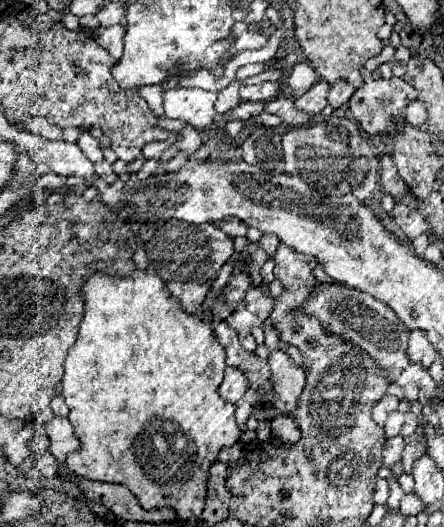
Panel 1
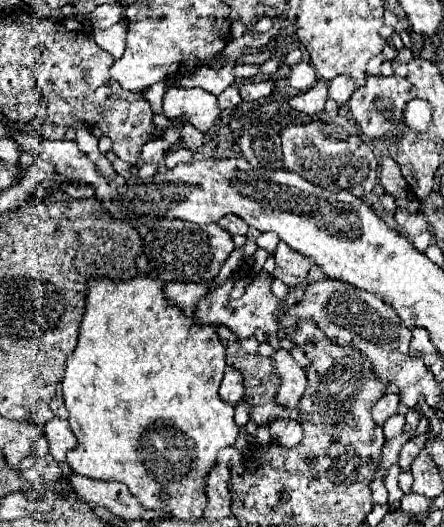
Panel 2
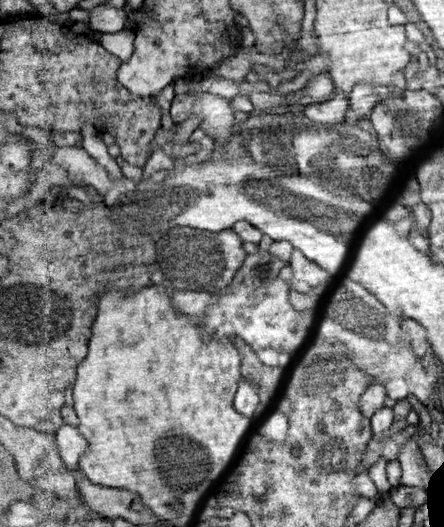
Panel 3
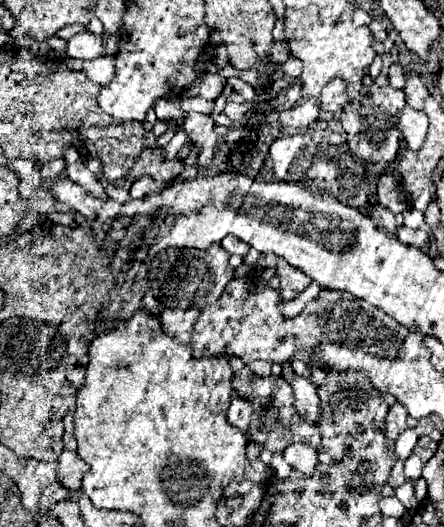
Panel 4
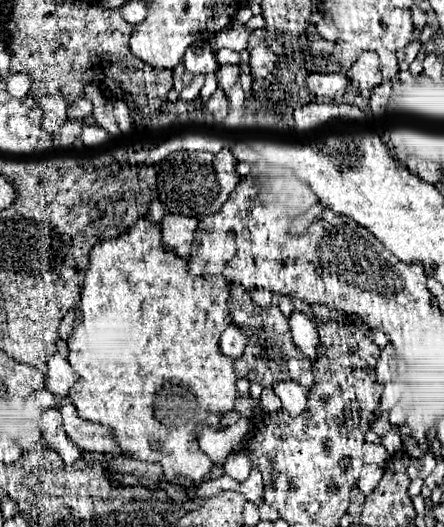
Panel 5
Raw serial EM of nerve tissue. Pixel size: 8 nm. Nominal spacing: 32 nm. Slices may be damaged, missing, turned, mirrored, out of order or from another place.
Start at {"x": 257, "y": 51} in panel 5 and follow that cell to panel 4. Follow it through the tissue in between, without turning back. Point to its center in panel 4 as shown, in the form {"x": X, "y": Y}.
{"x": 237, "y": 113}

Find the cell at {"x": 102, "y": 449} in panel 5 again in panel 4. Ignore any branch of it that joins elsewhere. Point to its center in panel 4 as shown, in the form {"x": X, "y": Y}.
{"x": 113, "y": 526}

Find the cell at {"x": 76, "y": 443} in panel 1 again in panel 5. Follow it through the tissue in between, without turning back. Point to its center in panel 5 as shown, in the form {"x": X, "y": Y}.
{"x": 60, "y": 377}

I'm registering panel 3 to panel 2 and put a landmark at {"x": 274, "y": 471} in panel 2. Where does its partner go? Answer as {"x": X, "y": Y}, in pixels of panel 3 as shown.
{"x": 259, "y": 461}

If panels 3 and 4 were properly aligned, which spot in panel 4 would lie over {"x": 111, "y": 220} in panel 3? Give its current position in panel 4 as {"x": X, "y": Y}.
{"x": 100, "y": 245}

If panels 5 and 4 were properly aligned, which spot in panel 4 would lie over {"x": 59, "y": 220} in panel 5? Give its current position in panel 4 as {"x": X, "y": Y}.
{"x": 55, "y": 319}

